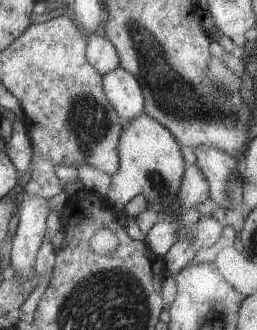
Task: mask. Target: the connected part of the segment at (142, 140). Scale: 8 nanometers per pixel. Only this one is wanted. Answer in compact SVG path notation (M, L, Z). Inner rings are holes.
M145 112L126 124L119 146L121 169L111 177L112 184L104 200L101 200L101 207L108 207L114 214L125 210L125 206L139 194L145 194L153 210L158 211L164 220L178 218L182 213L178 197L181 184L186 179L187 168L180 146L173 132Z

